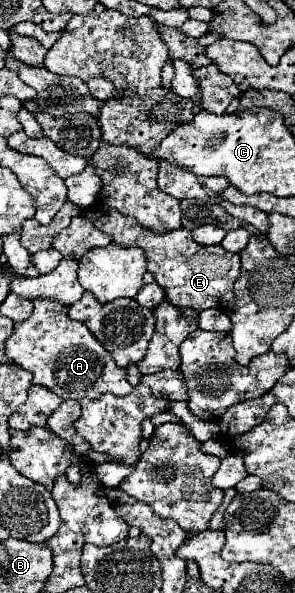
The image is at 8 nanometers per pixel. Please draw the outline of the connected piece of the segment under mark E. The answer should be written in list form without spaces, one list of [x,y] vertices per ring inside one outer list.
[[[94,204],[86,210],[88,218],[92,220],[98,230],[108,234],[112,242],[120,246],[138,246],[144,250],[148,260],[148,272],[154,274],[156,284],[160,284],[166,292],[168,302],[172,302],[178,308],[192,308],[196,312],[202,312],[206,308],[226,308],[226,304],[234,296],[234,282],[240,274],[240,256],[226,252],[222,246],[200,246],[194,242],[190,230],[180,228],[174,232],[168,232],[164,236],[158,236],[150,230],[140,228],[140,224],[130,218],[122,216],[120,212],[104,206]]]

